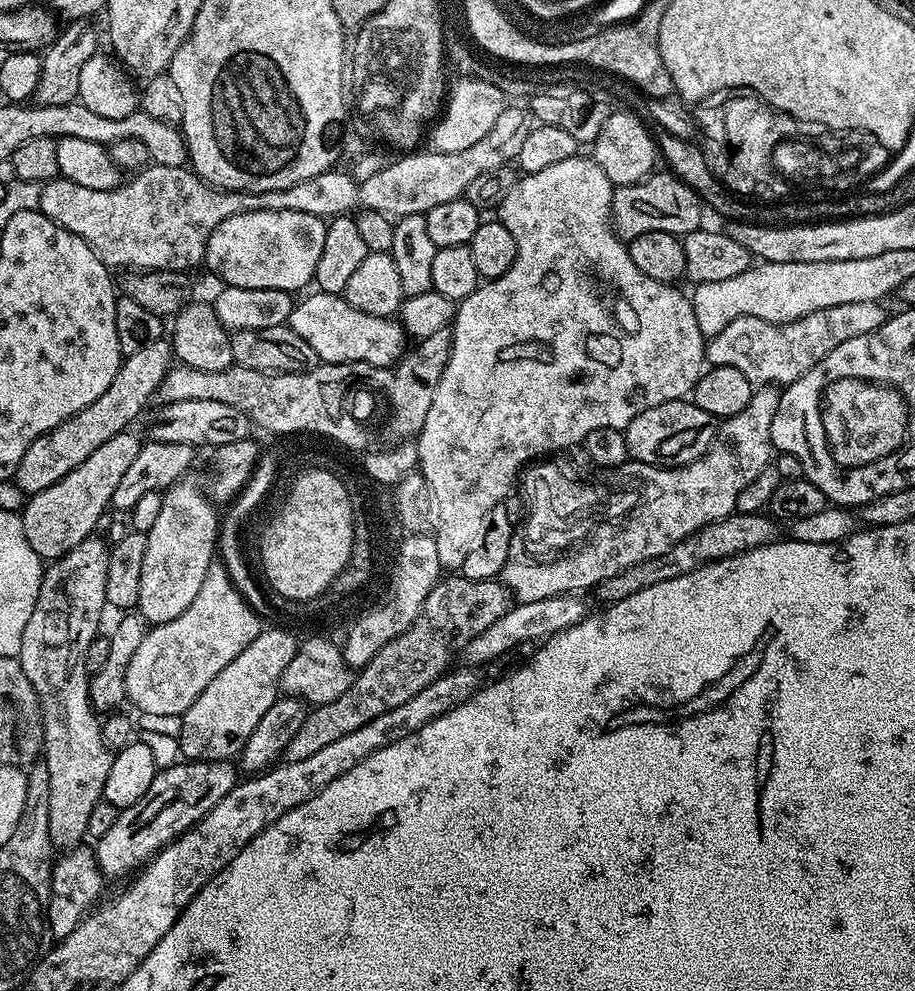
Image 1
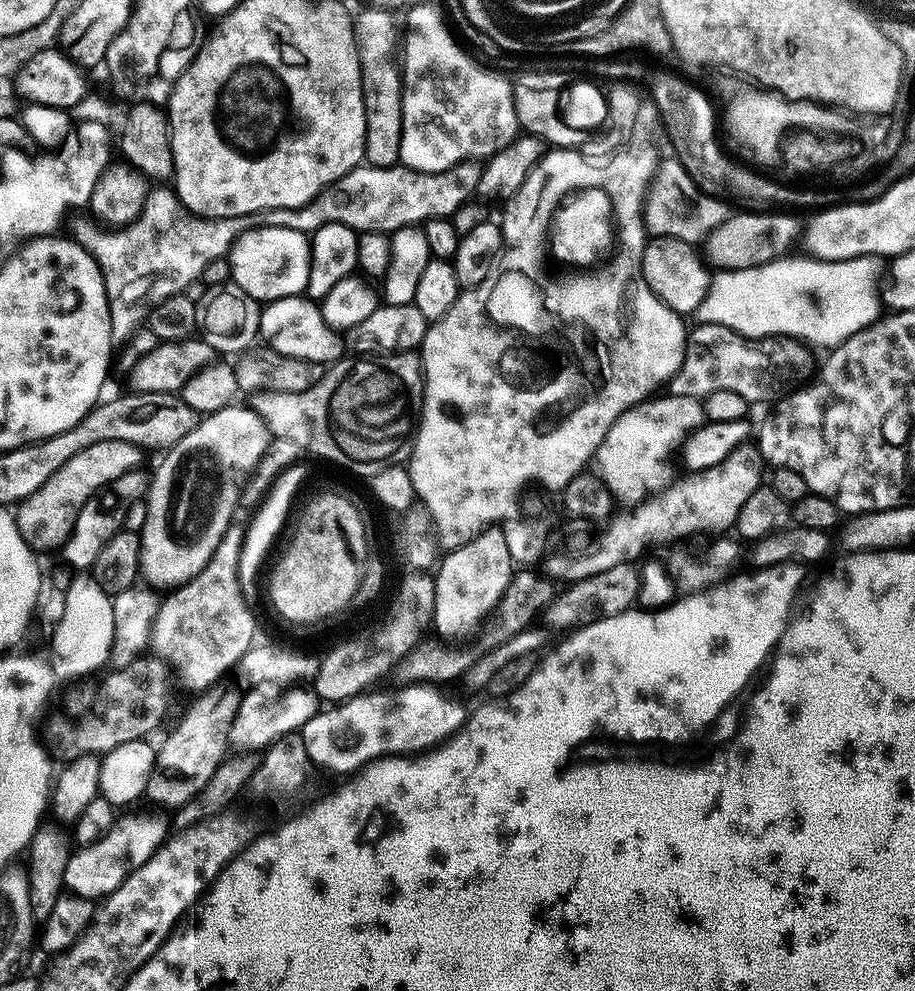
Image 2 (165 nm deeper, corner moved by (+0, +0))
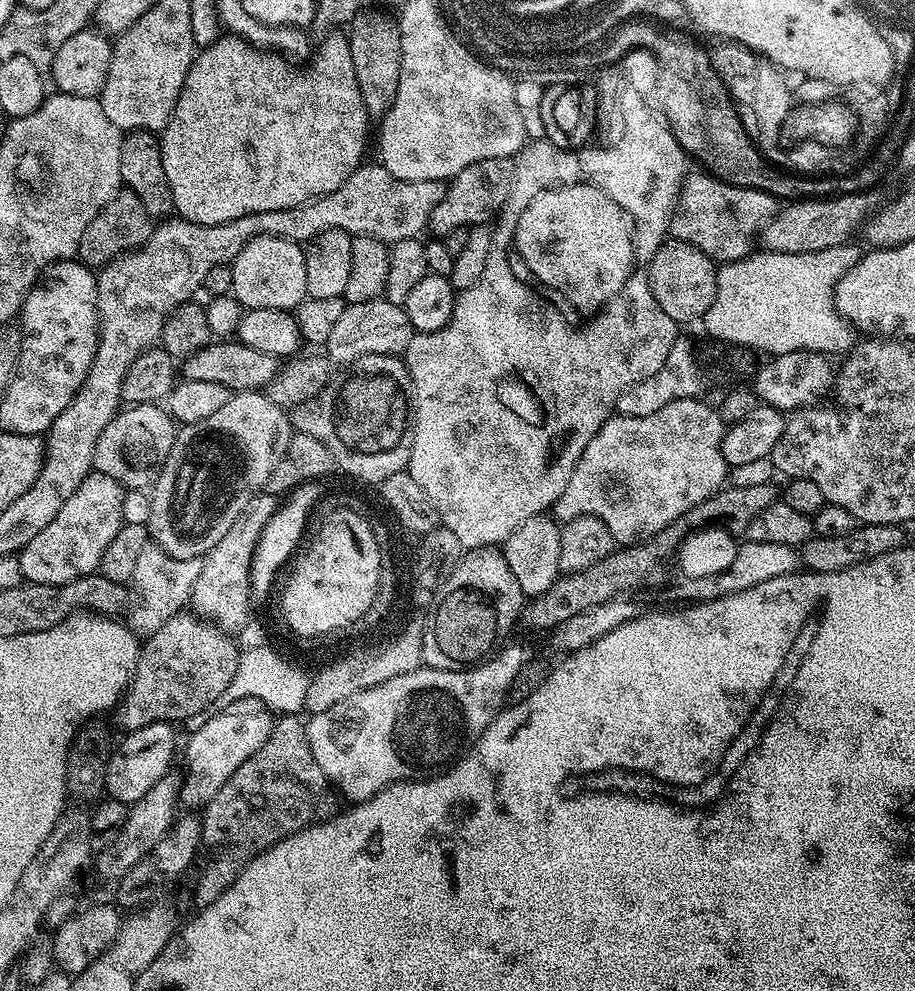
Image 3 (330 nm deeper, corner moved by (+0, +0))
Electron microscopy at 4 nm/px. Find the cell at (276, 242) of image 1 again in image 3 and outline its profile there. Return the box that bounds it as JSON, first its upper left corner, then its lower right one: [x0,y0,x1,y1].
[231,236,307,312]

